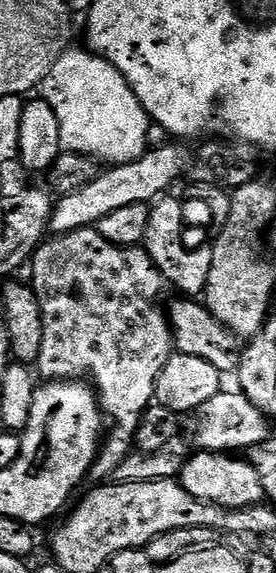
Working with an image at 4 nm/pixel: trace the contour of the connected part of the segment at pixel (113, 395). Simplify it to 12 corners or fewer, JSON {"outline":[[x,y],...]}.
{"outline":[[96,227],[42,243],[35,368],[91,382],[105,482],[175,355],[144,247]]}

